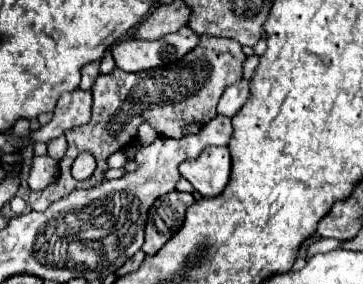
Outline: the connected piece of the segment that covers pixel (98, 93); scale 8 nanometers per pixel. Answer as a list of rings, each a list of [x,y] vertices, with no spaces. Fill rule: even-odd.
[[[201,36],[201,42],[195,50],[191,50],[187,56],[183,56],[173,70],[165,70],[161,74],[161,68],[147,70],[147,72],[133,72],[127,74],[119,68],[113,68],[109,74],[99,74],[95,80],[91,92],[93,92],[93,114],[91,120],[85,126],[71,128],[65,132],[65,138],[69,142],[69,148],[59,162],[61,174],[55,184],[41,192],[31,192],[29,206],[31,210],[47,210],[53,202],[69,196],[77,188],[91,188],[99,186],[105,180],[105,172],[109,170],[107,158],[123,150],[137,140],[137,126],[141,122],[149,122],[161,136],[167,138],[181,138],[185,124],[199,120],[209,122],[217,116],[215,108],[223,94],[223,90],[235,82],[241,80],[241,66],[245,62],[245,54],[241,52],[239,42],[227,40],[227,38],[213,38],[213,36]],[[89,152],[97,158],[97,170],[95,174],[79,182],[71,176],[71,164],[81,154]]]

